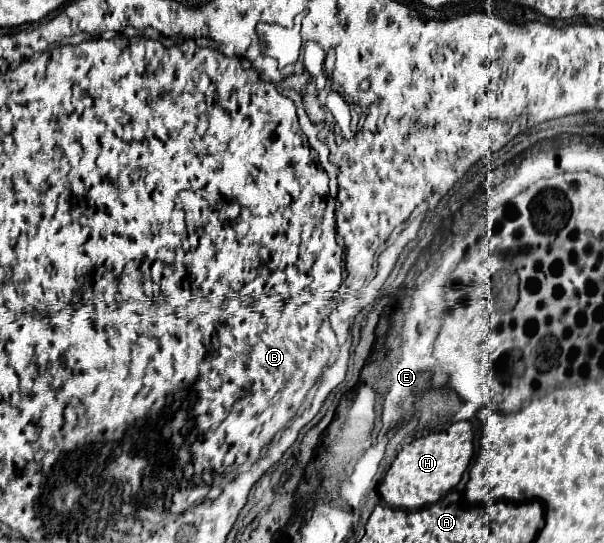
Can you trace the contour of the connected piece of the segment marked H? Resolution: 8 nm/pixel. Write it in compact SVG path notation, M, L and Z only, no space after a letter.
M455 422L447 432L435 432L405 444L391 462L379 494L386 504L403 510L423 508L441 500L453 486L459 484L463 472L473 458L473 428L469 422Z

